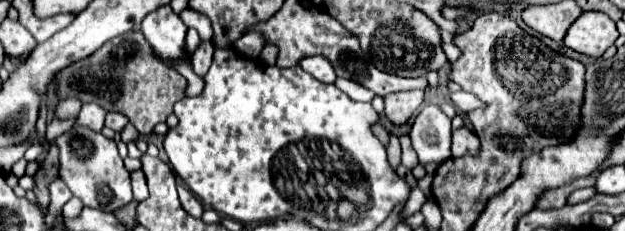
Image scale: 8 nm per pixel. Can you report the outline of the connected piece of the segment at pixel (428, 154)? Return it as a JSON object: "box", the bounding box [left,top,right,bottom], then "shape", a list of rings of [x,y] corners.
{"box":[409,105,451,163],"shape":[[[437,105],[421,109],[413,121],[409,137],[419,163],[441,163],[451,157],[451,119]]]}

